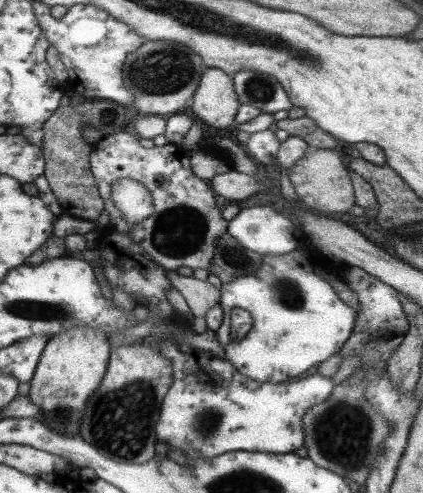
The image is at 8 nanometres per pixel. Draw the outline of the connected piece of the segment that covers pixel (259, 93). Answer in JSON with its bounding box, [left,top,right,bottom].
[231,70,292,114]

